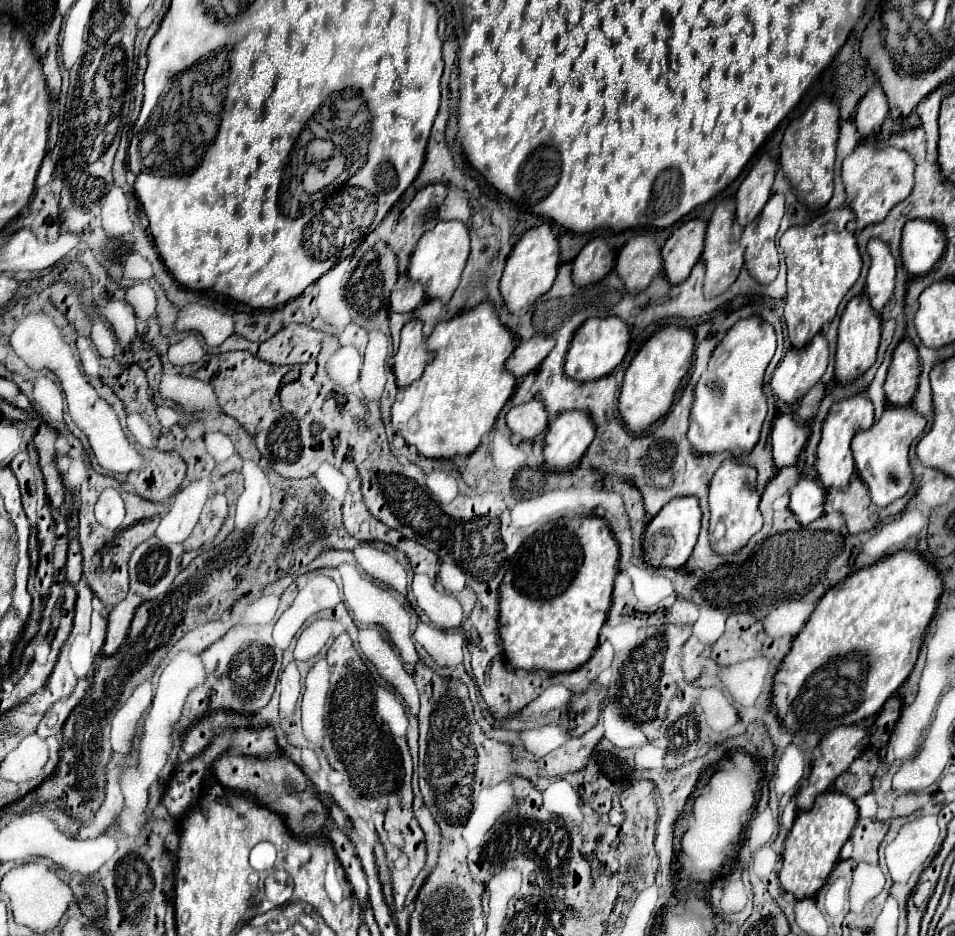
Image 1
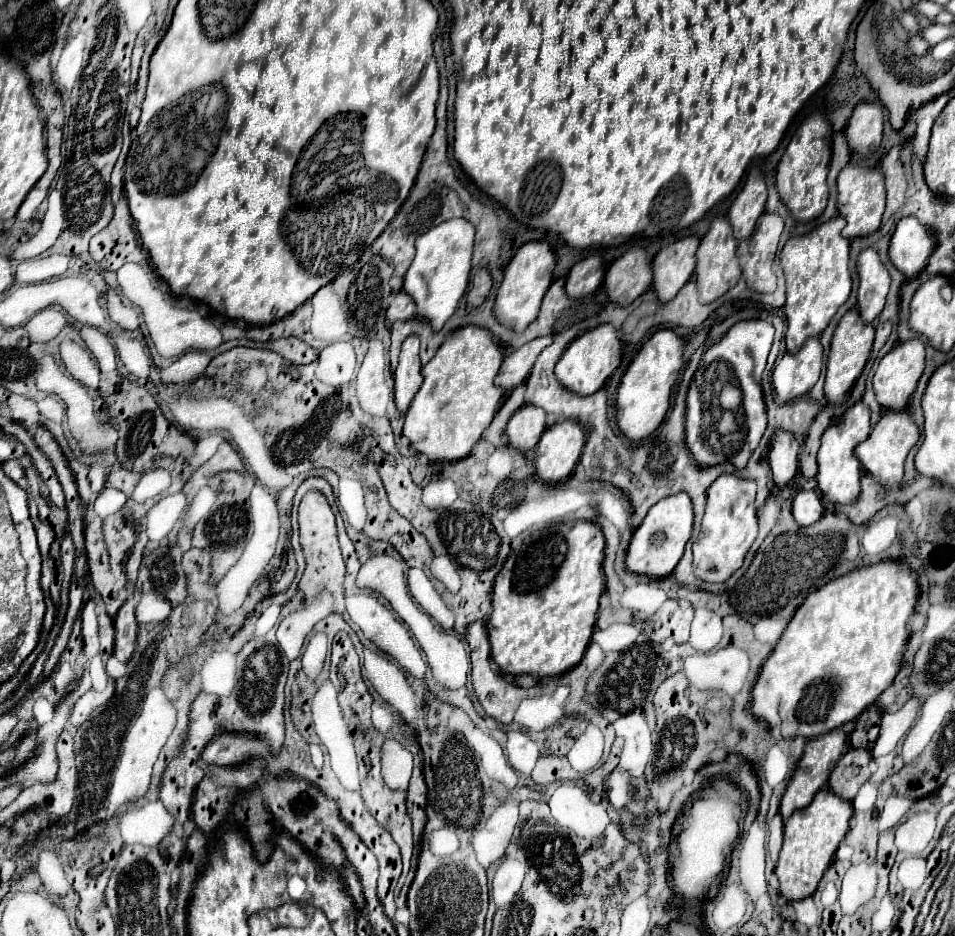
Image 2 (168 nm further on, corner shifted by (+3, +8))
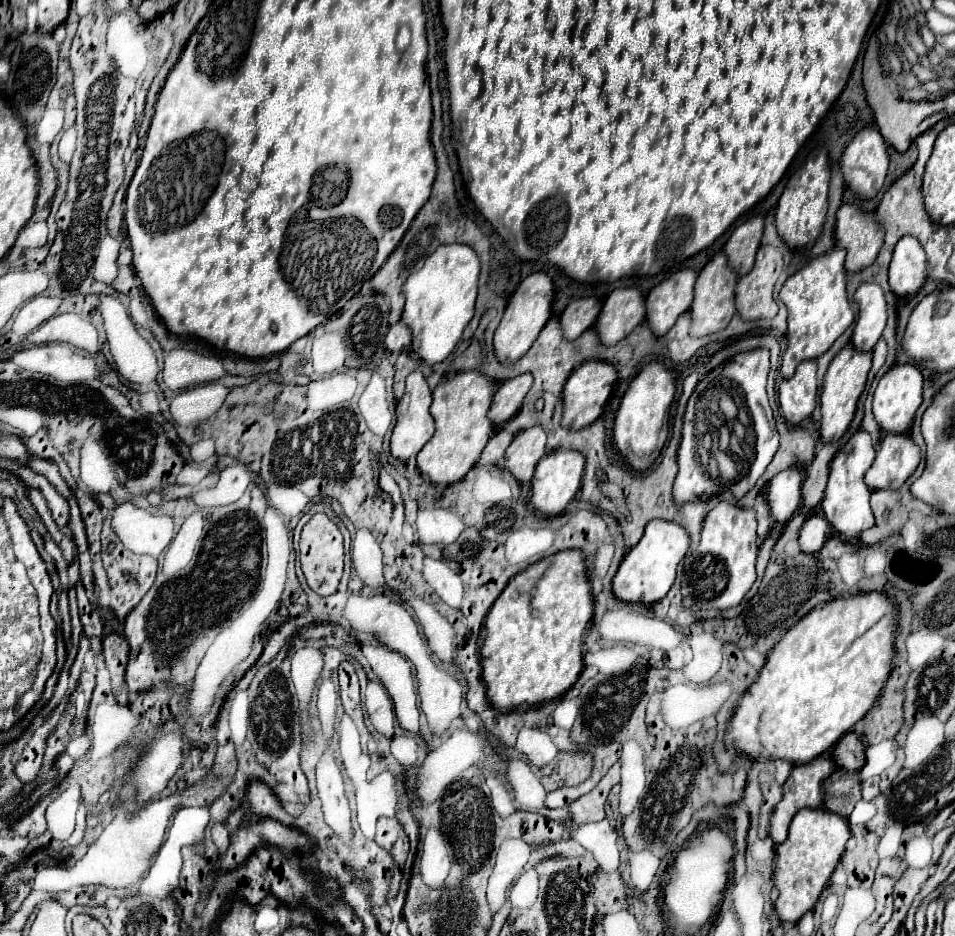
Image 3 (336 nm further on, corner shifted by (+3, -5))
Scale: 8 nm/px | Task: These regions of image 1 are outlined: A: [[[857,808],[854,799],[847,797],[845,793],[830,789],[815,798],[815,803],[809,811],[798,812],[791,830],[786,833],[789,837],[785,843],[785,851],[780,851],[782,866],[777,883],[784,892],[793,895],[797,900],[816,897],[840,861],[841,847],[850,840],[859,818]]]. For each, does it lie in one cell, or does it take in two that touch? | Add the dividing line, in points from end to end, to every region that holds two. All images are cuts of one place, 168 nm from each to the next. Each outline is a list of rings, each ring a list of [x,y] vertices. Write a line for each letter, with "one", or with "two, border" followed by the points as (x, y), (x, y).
A: one

